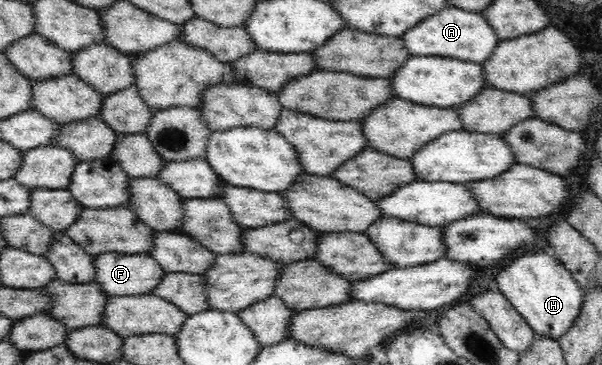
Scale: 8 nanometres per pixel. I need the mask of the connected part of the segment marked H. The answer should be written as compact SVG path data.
M535 249L515 254L507 265L499 268L495 281L501 293L535 332L557 341L575 323L584 300L583 288L579 287L571 272L553 256L552 251Z

